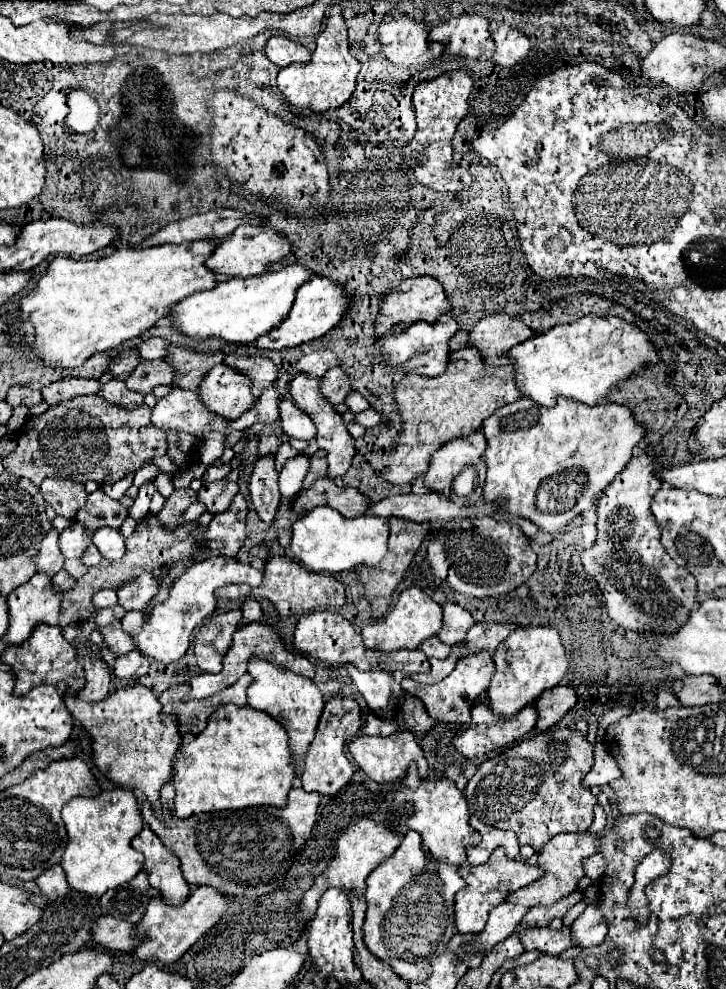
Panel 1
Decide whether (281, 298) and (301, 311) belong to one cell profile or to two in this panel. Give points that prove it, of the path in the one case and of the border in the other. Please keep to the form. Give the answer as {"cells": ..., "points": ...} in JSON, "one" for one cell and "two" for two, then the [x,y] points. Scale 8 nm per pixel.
{"cells":"two","points":[[281,322],[281,320],[285,319],[285,316],[288,316],[290,309],[292,309],[293,300],[296,300],[297,294],[300,292],[300,287]]}

